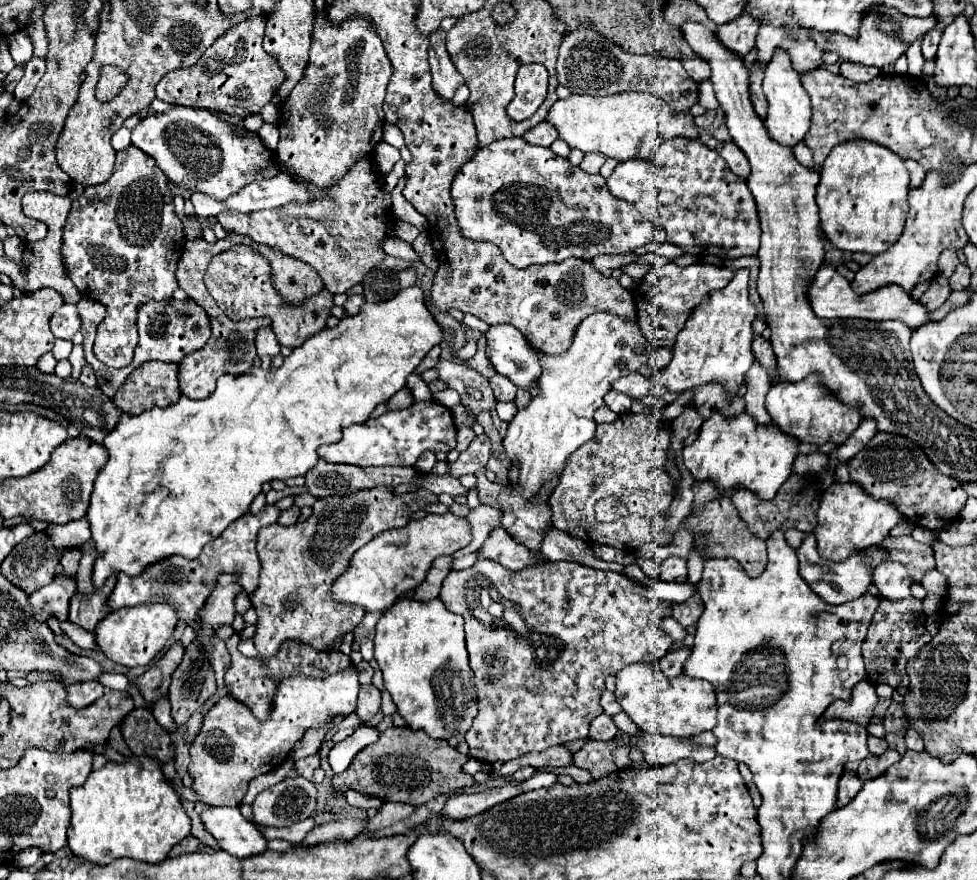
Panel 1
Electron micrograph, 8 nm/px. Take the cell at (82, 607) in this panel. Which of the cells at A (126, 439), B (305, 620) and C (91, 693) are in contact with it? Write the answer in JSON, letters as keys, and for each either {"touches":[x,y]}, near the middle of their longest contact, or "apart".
{"A":{"touches":[105,581]},"B":"apart","C":"apart"}

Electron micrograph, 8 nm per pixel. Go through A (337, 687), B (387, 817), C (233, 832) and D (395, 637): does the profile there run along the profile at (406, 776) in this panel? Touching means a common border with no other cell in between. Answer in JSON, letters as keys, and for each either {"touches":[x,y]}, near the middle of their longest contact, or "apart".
{"A":"apart","B":{"touches":[400,801]},"C":"apart","D":{"touches":[426,733]}}

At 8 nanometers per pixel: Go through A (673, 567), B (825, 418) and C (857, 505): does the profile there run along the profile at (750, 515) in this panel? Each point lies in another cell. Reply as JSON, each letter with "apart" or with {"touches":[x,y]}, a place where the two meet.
{"A":"apart","B":"apart","C":{"touches":[818,510]}}

